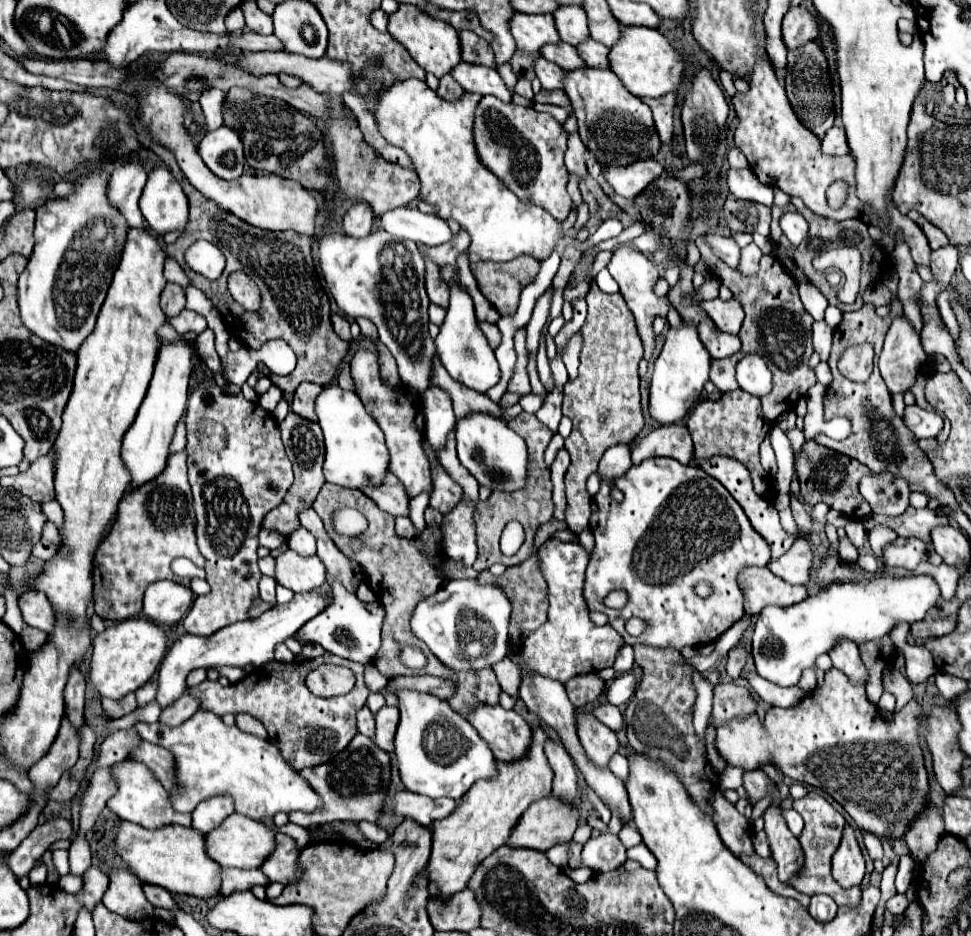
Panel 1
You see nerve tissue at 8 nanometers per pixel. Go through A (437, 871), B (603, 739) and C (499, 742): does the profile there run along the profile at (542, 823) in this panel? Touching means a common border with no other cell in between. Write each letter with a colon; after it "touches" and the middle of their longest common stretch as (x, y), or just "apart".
A: touches (522, 815)
B: apart
C: apart

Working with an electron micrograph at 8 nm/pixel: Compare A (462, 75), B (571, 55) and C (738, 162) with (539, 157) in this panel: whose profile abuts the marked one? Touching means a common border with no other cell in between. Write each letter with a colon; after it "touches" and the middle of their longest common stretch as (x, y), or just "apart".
A: touches (497, 97)
B: apart
C: apart

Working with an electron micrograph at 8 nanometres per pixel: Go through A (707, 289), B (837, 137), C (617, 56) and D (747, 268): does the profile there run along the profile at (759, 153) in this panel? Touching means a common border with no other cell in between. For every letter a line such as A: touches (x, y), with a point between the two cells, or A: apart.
A: apart
B: touches (831, 155)
C: apart
D: apart

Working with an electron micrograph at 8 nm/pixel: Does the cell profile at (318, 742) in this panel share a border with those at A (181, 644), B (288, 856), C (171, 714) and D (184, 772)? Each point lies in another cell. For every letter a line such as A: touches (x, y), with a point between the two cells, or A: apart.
A: touches (264, 664)
B: apart
C: touches (195, 697)
D: touches (282, 755)

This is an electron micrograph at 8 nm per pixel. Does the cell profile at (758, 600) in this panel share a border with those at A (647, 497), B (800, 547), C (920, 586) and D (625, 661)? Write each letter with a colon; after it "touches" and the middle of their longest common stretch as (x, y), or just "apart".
A: touches (740, 585)
B: touches (784, 580)
C: touches (783, 606)
D: apart

